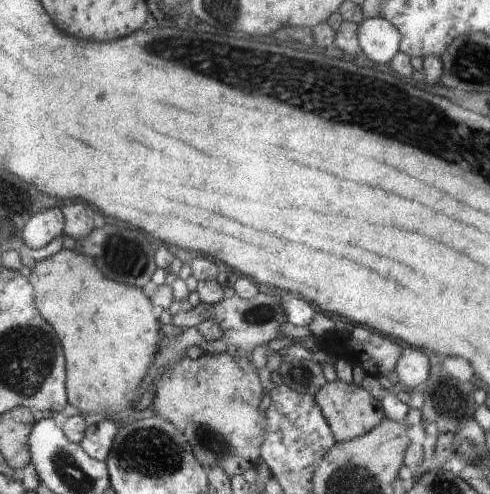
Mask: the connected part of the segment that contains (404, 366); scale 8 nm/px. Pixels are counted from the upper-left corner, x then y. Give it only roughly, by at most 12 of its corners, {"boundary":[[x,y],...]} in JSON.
{"boundary":[[404,348],[394,371],[405,388],[420,388],[428,379],[429,357]]}

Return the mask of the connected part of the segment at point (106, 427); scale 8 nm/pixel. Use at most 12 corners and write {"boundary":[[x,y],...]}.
{"boundary":[[114,418],[88,426],[80,448],[104,462],[118,430]]}

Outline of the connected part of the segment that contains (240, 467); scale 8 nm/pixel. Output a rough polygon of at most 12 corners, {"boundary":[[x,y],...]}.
{"boundary":[[248,353],[184,354],[151,404],[203,468],[262,462]]}

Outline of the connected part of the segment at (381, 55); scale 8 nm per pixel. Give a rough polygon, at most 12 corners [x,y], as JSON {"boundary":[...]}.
{"boundary":[[384,17],[359,26],[368,60],[389,64],[402,36]]}

